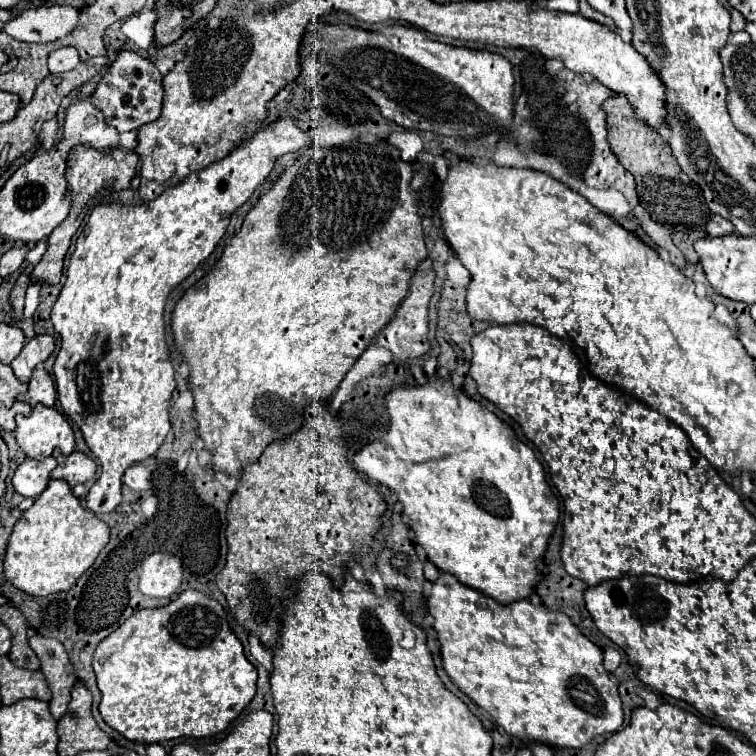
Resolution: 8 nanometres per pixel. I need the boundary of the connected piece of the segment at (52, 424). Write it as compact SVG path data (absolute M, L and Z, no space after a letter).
M36 404L30 416L16 416L14 436L26 456L34 460L48 458L54 448L60 448L64 456L74 450L72 426L56 408L44 404Z

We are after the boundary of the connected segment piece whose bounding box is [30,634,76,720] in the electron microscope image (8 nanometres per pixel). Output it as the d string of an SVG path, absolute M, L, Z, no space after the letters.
M32 636L30 638L30 648L36 652L40 660L40 670L46 676L46 682L52 690L52 700L50 700L50 714L60 720L68 708L70 702L70 690L76 682L74 674L66 672L70 670L70 660L64 650L64 646L56 638L46 638L46 636Z

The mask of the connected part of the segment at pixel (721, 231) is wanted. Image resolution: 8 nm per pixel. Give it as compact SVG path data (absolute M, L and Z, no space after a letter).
M714 216L708 226L706 226L707 234L710 236L724 236L724 234L732 234L734 228L732 228L732 222L722 218L722 216Z

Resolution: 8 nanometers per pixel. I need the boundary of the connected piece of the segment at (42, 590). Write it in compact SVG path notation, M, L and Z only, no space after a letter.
M50 480L32 508L22 512L10 534L4 556L4 576L10 584L30 596L66 592L94 564L100 550L108 544L108 536L110 528L82 508L64 480Z

